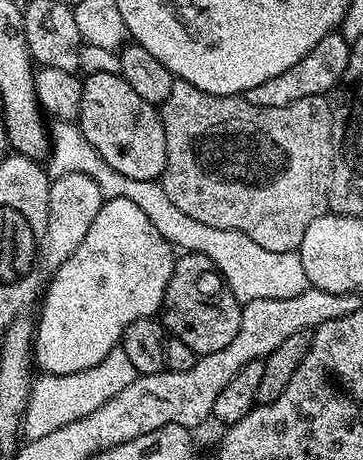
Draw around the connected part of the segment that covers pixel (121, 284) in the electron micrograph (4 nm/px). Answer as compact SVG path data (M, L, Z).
M127 198L104 199L81 246L77 246L77 250L65 258L61 267L54 269L52 276L55 277L42 293L35 326L34 367L43 368L39 370L49 376L64 376L97 366L97 362L101 362L109 350L120 347L123 331L129 322L142 316L155 316L162 309L167 280L173 274L176 259L177 252L173 245L157 234L157 226L153 226L149 217L133 202Z

